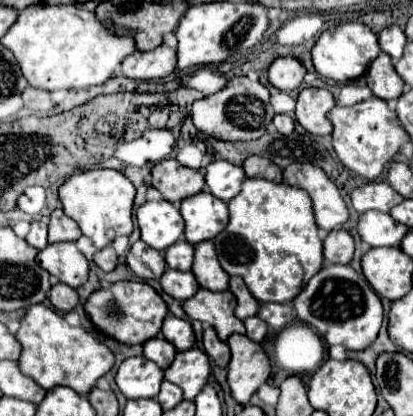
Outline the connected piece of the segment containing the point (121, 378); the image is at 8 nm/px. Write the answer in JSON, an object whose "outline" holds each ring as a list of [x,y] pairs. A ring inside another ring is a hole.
{"outline":[[[144,357],[126,359],[118,373],[116,383],[126,399],[150,399],[160,391],[160,383],[164,379],[164,371]]]}

